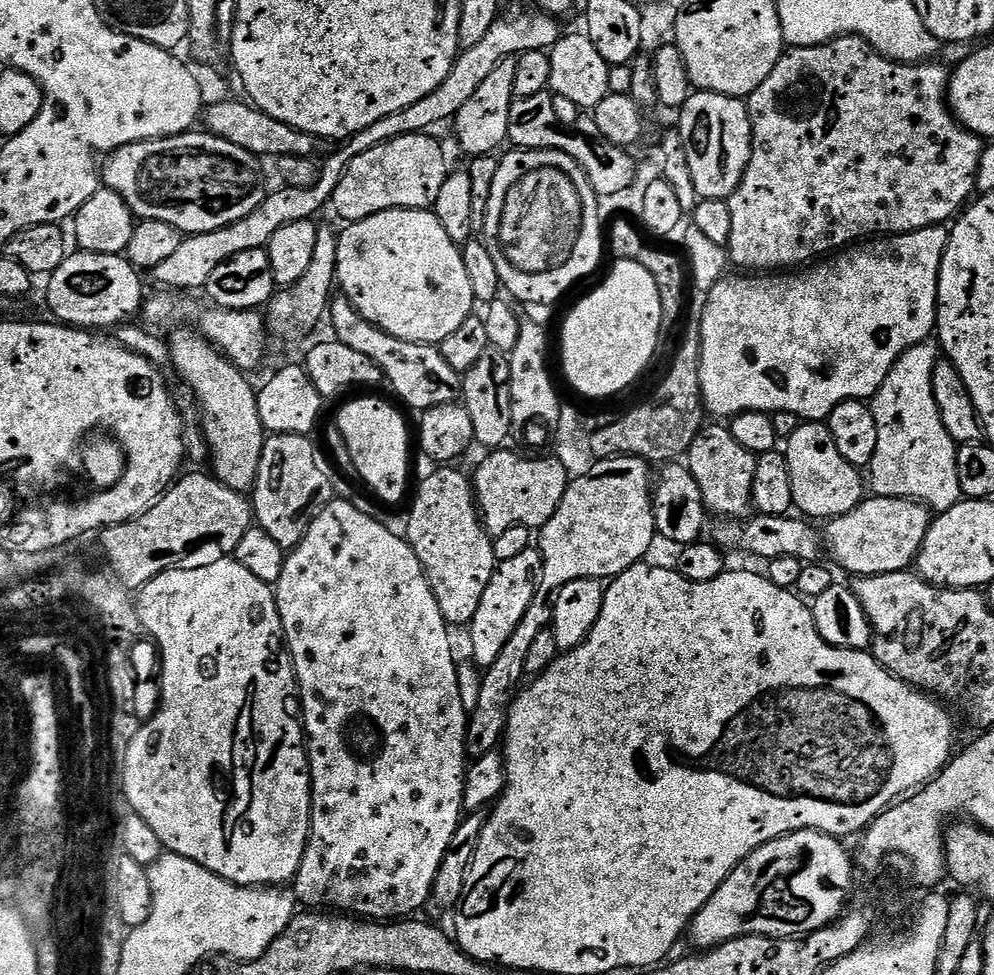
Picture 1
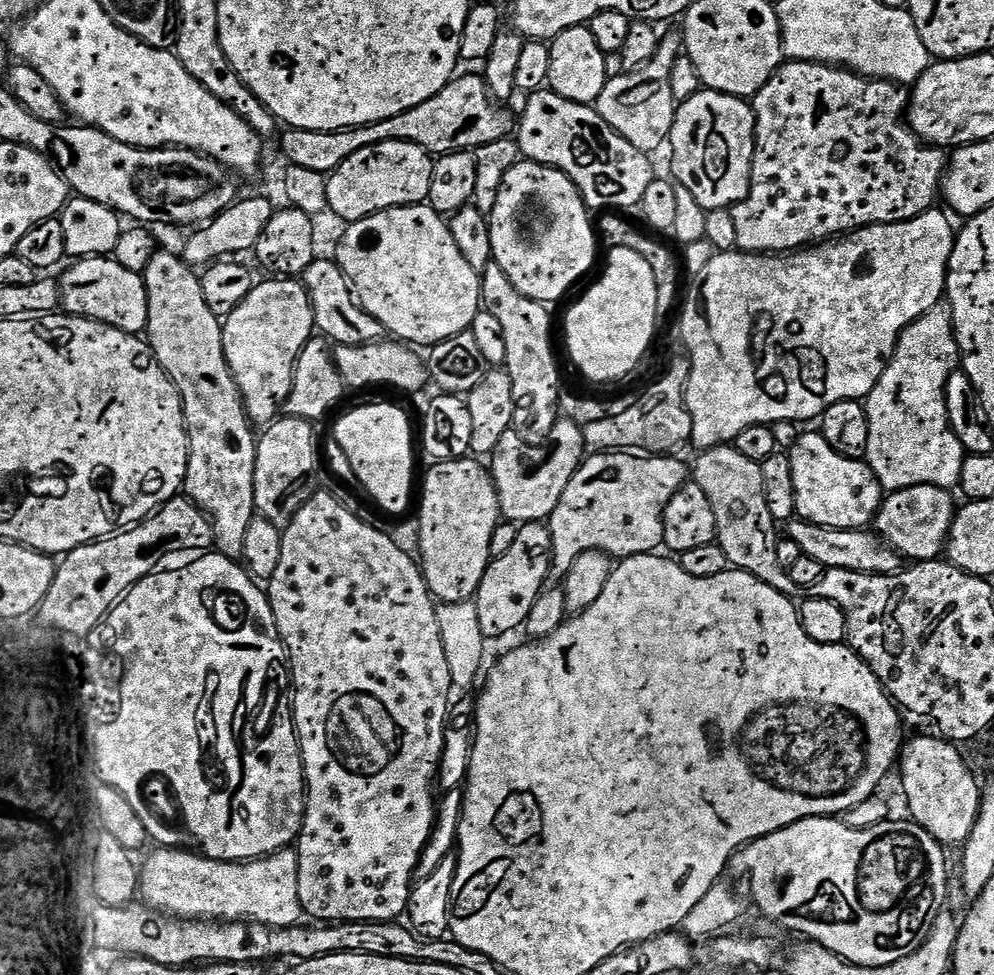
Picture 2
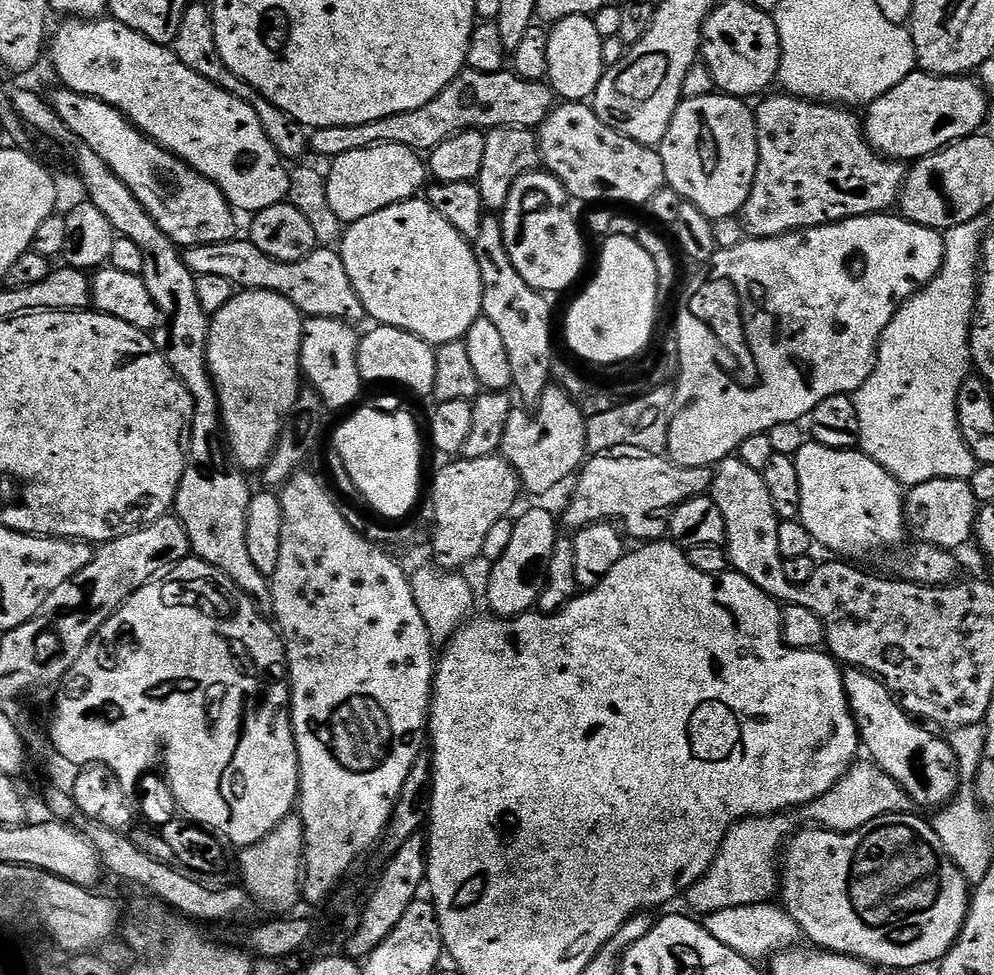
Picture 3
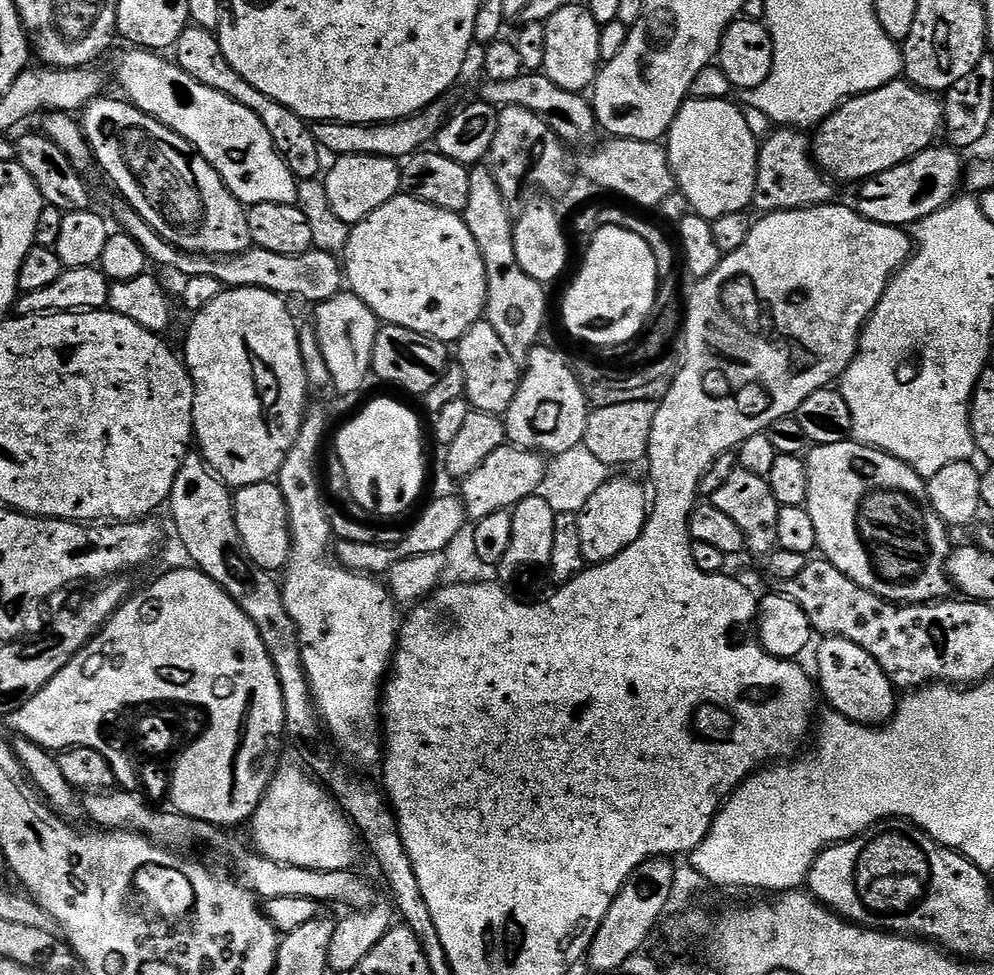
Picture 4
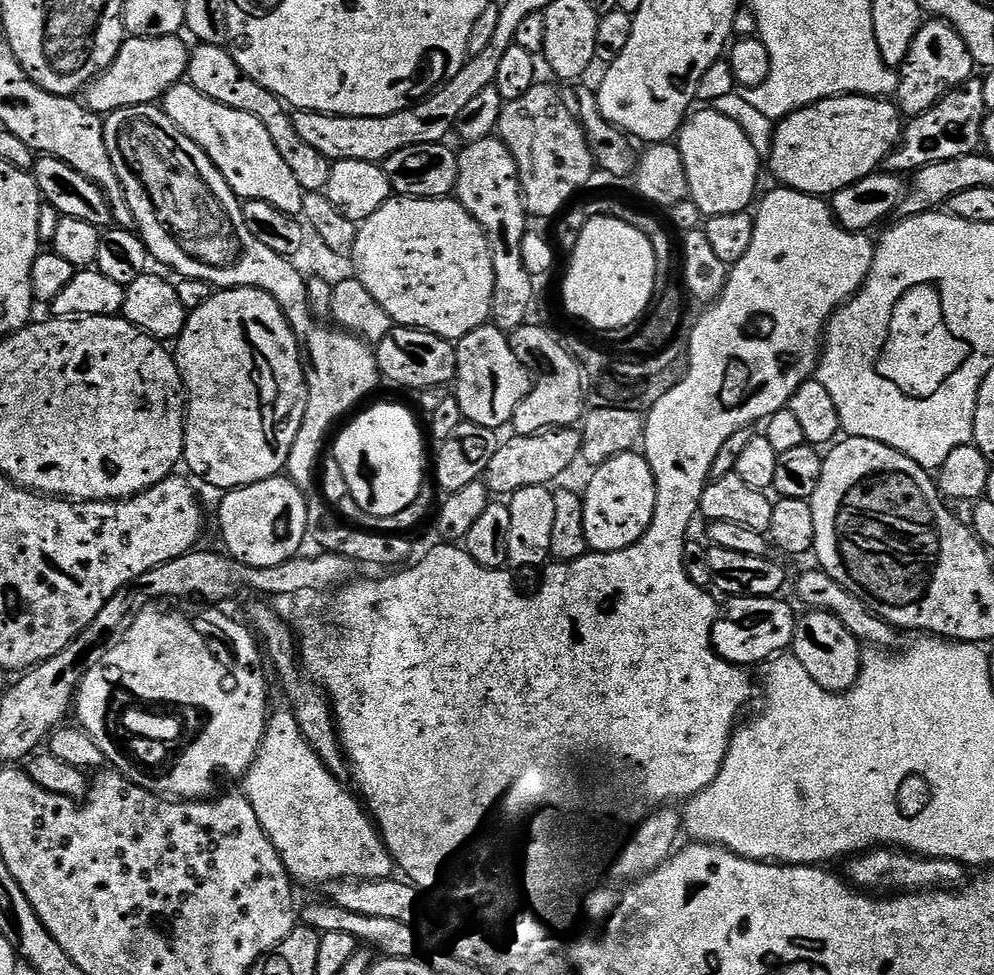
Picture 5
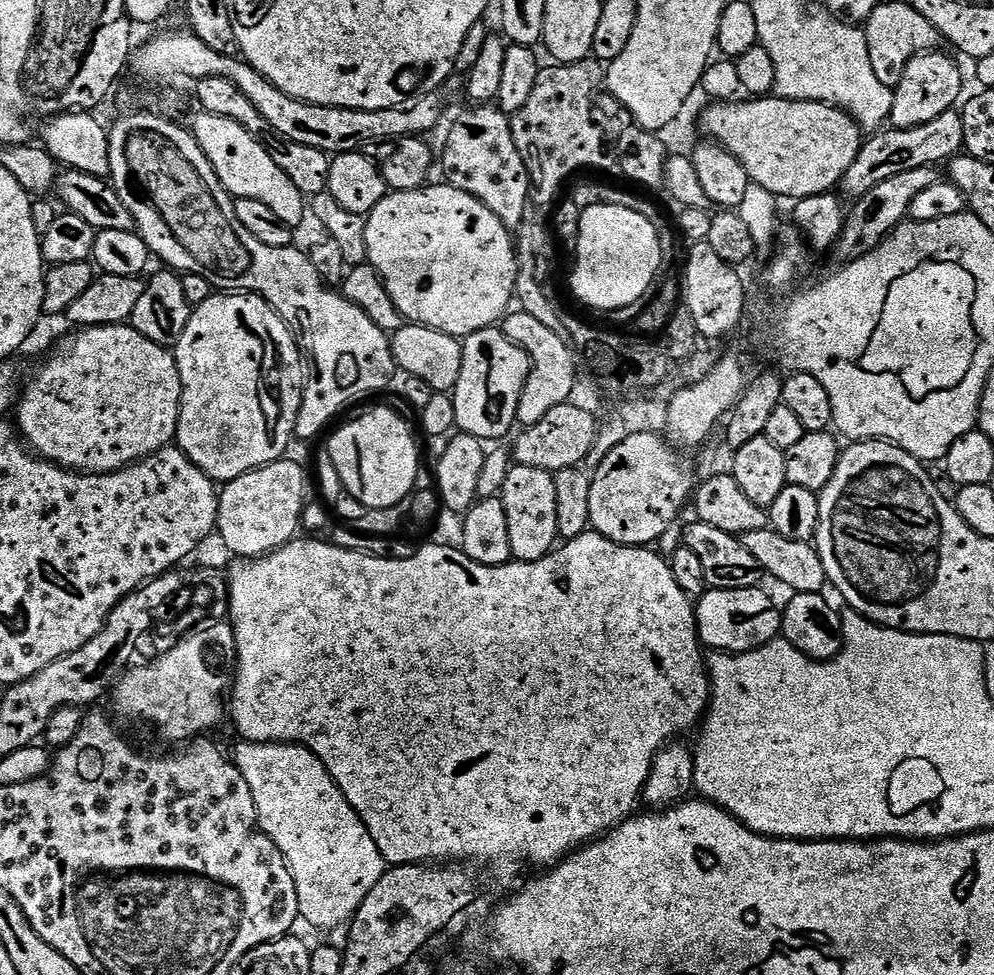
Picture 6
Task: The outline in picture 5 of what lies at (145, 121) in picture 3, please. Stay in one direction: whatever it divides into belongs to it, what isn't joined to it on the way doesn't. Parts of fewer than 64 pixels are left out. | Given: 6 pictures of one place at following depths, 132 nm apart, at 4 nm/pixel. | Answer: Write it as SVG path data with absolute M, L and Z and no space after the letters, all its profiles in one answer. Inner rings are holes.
M187 82L176 84L162 97L162 107L174 126L195 142L201 150L214 162L217 170L224 175L226 182L241 201L261 200L270 202L278 210L299 217L304 201L304 188L294 178L290 166L282 154L278 154L278 146L274 146L274 138L266 131L266 126L258 122L250 114L242 110L234 110L230 106L222 106L206 94L198 94L194 86Z

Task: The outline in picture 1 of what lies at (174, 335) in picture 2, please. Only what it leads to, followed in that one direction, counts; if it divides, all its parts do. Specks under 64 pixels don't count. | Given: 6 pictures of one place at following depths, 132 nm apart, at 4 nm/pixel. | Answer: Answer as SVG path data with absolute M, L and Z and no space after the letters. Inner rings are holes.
M176 336L170 340L168 355L173 370L184 379L185 386L192 391L200 407L199 427L208 444L211 475L234 492L251 493L256 486L266 439L262 418L258 418L257 389L254 384L252 388L248 381L251 379L231 364L217 348L192 336Z

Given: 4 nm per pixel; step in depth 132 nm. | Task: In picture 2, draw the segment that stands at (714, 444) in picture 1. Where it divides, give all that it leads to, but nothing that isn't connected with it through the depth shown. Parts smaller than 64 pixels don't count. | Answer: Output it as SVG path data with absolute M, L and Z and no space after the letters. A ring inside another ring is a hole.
M735 446L705 448L697 456L700 457L696 460L696 468L694 464L694 482L702 494L710 498L710 506L714 506L716 543L726 550L729 565L733 569L754 574L784 596L795 597L798 592L796 583L778 562L778 521L770 514L770 506L766 506L761 464L743 456Z

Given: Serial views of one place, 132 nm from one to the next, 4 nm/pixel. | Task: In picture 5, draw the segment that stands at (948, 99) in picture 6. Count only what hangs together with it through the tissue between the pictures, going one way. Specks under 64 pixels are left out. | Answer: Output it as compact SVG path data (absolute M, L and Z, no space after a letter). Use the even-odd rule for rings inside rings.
M932 18L921 23L898 71L900 81L894 100L901 113L911 118L928 112L947 92L973 79L974 65L971 54L966 50L966 42L962 42L952 25L947 20Z

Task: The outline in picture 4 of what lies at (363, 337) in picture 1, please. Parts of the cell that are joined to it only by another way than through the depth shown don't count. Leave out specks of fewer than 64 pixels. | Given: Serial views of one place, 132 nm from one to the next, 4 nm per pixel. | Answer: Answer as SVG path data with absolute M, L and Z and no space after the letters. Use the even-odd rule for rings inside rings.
M117 202L113 206L112 212L116 215L119 227L146 254L146 258L153 265L160 268L169 268L172 272L177 272L180 278L198 278L202 274L209 278L218 278L218 282L224 285L225 289L230 288L265 288L276 293L277 296L291 298L297 296L300 300L312 300L319 302L329 300L338 295L342 290L346 277L337 257L317 252L315 250L306 254L291 256L290 254L273 254L271 250L262 250L258 247L251 247L245 252L239 252L236 256L226 256L217 258L214 256L198 256L192 252L183 252L181 248L176 248L173 244L167 244L156 231L142 218L136 211L123 202Z

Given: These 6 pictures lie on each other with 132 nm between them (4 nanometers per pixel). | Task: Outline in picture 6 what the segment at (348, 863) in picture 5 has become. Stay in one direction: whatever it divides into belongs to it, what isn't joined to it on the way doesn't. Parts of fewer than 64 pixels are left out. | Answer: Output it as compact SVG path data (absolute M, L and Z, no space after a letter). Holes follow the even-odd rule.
M249 740L237 745L234 763L242 778L246 778L246 786L250 786L257 825L272 839L274 846L278 846L294 878L299 919L303 923L305 920L312 928L343 929L355 916L358 906L362 906L366 894L378 886L386 871L382 854L378 846L374 846L374 838L370 838L370 830L366 830L354 806L346 802L326 766L322 766L320 759L308 748L301 744L255 744Z

